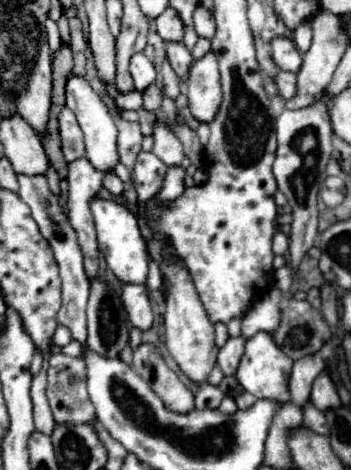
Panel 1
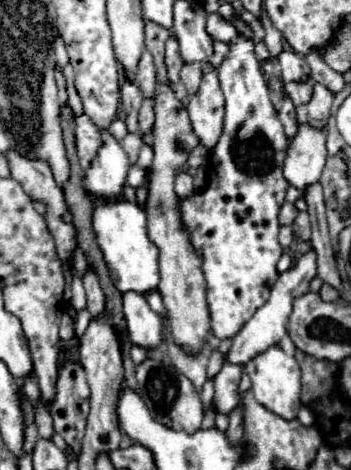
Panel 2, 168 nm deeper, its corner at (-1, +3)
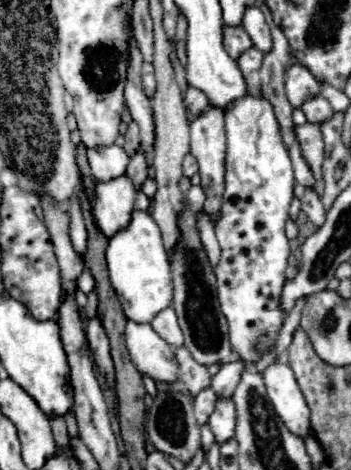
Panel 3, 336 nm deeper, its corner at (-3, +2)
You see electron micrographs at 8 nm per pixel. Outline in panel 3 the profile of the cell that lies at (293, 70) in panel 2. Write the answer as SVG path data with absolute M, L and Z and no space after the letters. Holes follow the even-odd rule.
M294 64L286 70L286 94L294 108L300 108L306 100L320 94L320 82L300 64Z

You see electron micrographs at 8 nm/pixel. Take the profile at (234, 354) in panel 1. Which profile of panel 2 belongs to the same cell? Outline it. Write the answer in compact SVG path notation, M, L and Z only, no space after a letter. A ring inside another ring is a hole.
M224 361L222 369L214 377L214 391L216 391L214 405L216 405L216 411L230 413L234 409L234 405L238 405L238 401L242 399L240 393L238 393L240 375L242 375L242 365Z

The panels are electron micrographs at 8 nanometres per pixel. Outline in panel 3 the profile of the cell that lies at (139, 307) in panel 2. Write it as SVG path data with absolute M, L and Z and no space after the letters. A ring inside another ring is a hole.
M126 324L126 348L132 364L142 376L160 384L172 384L178 378L178 360L172 348L152 330L150 324Z

